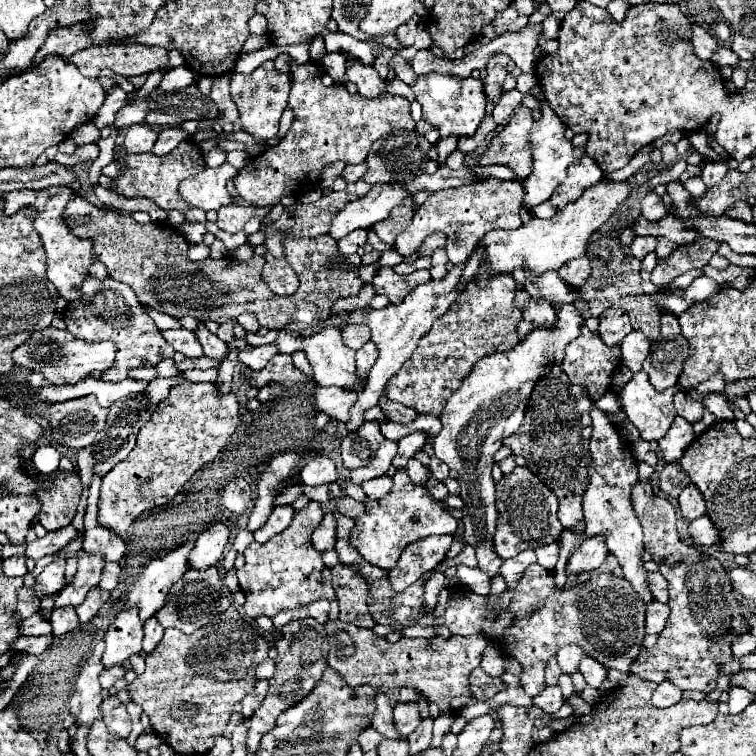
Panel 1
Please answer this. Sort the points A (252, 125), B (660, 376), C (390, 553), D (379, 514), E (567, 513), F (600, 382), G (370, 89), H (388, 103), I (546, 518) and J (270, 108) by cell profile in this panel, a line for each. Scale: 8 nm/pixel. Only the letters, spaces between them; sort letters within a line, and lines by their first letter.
A J
B
C D
E
F
G
H
I

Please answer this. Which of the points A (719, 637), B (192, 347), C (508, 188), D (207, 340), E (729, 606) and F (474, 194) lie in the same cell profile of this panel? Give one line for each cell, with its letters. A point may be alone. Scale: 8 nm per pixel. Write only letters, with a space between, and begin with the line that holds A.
A E
B
C F
D

